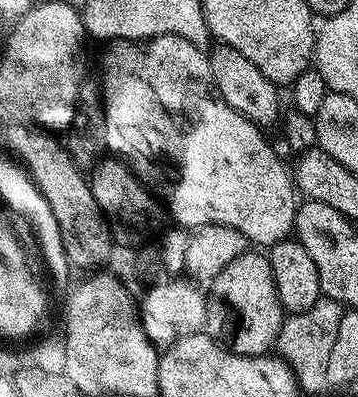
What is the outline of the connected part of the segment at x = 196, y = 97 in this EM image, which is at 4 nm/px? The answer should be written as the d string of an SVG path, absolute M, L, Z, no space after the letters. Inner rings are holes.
M165 34L145 40L114 40L102 54L102 82L100 81L100 97L104 108L106 121L106 140L104 143L107 151L115 150L119 159L125 160L130 169L134 171L139 182L145 184L165 205L168 214L175 218L177 225L182 228L197 228L208 224L224 224L228 228L236 228L236 232L244 232L247 243L258 248L269 248L277 242L287 241L294 228L294 211L296 209L296 183L291 171L286 170L287 163L280 156L276 156L271 139L266 139L263 131L256 124L252 124L236 108L232 108L224 101L214 88L210 59L207 51L201 46L184 40L184 36Z

